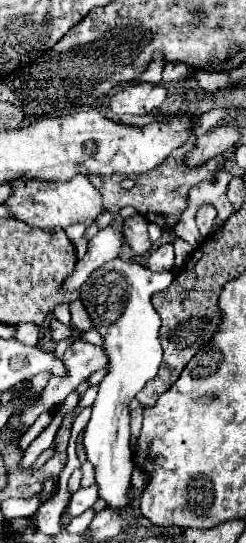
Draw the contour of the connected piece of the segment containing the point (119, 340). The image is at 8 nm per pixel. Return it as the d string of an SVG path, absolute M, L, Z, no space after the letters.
M113 258L105 262L89 280L81 286L81 302L105 342L109 358L107 374L99 384L99 394L93 402L91 420L83 432L83 448L87 460L95 466L95 478L99 496L107 500L109 508L121 508L127 504L127 488L133 472L133 450L129 448L129 402L145 386L147 380L157 376L163 350L159 344L161 318L151 306L151 296L165 290L173 282L173 272L151 272L149 268Z

